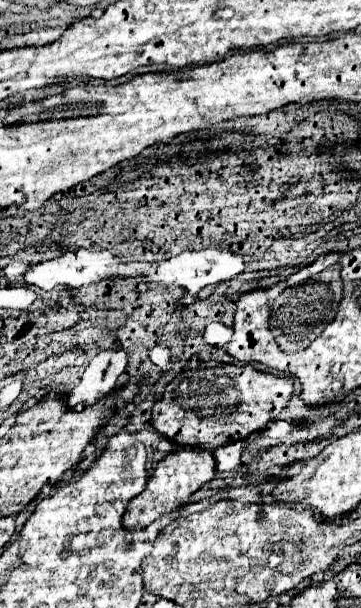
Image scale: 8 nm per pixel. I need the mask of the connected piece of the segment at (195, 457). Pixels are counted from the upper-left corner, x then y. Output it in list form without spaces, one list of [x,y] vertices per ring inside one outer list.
[[[189,448],[189,450],[181,450],[181,452],[173,452],[165,456],[157,464],[145,490],[139,496],[135,496],[131,504],[127,506],[127,514],[123,516],[123,526],[125,528],[145,528],[157,518],[161,518],[163,514],[179,510],[181,506],[189,504],[191,494],[197,492],[203,484],[207,484],[213,476],[215,476],[215,460],[211,452],[203,448]]]

